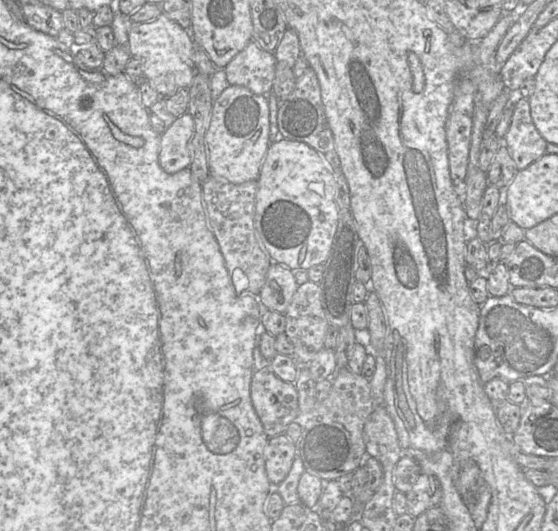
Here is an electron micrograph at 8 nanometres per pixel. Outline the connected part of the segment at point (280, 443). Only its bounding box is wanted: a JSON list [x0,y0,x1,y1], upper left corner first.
[265,433,296,486]

